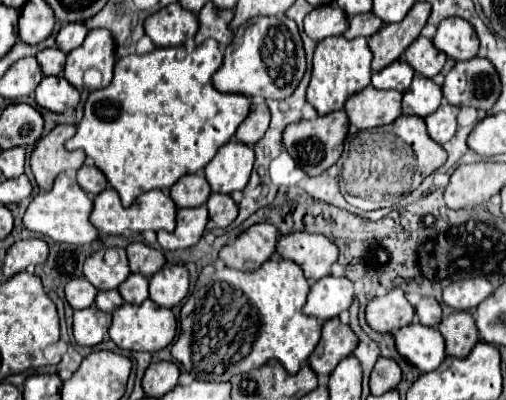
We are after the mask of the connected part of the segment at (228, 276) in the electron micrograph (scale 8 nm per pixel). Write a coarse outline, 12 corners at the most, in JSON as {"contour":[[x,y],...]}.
{"contour":[[290,260],[206,266],[174,360],[226,382],[270,358],[290,374],[322,324]]}

